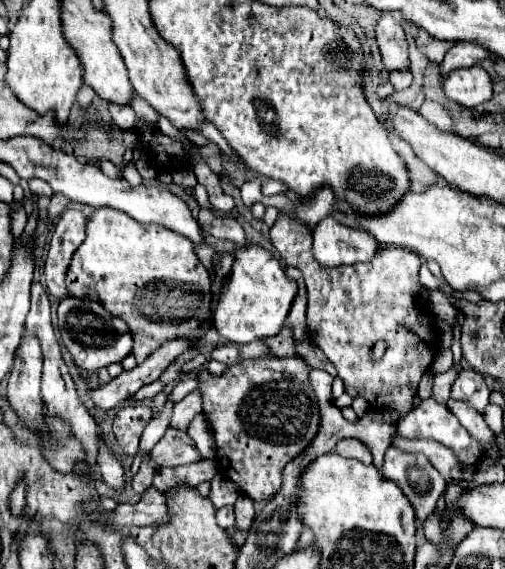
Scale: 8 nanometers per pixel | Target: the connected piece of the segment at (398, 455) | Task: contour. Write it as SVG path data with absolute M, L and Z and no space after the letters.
M393 445L385 451L383 475L385 475L385 479L395 481L401 487L401 491L407 495L407 499L413 503L413 509L417 513L417 523L421 523L427 515L431 515L435 511L435 503L439 501L439 497L443 495L443 491L447 487L445 479L429 463L429 459L425 455L421 455L421 453L405 453L405 451L399 451Z

